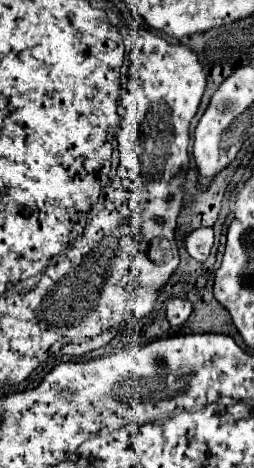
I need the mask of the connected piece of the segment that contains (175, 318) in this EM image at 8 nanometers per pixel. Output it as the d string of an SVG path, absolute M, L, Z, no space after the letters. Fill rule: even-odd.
M172 298L166 302L166 318L170 322L170 326L182 326L188 316L192 314L194 304L188 298Z

